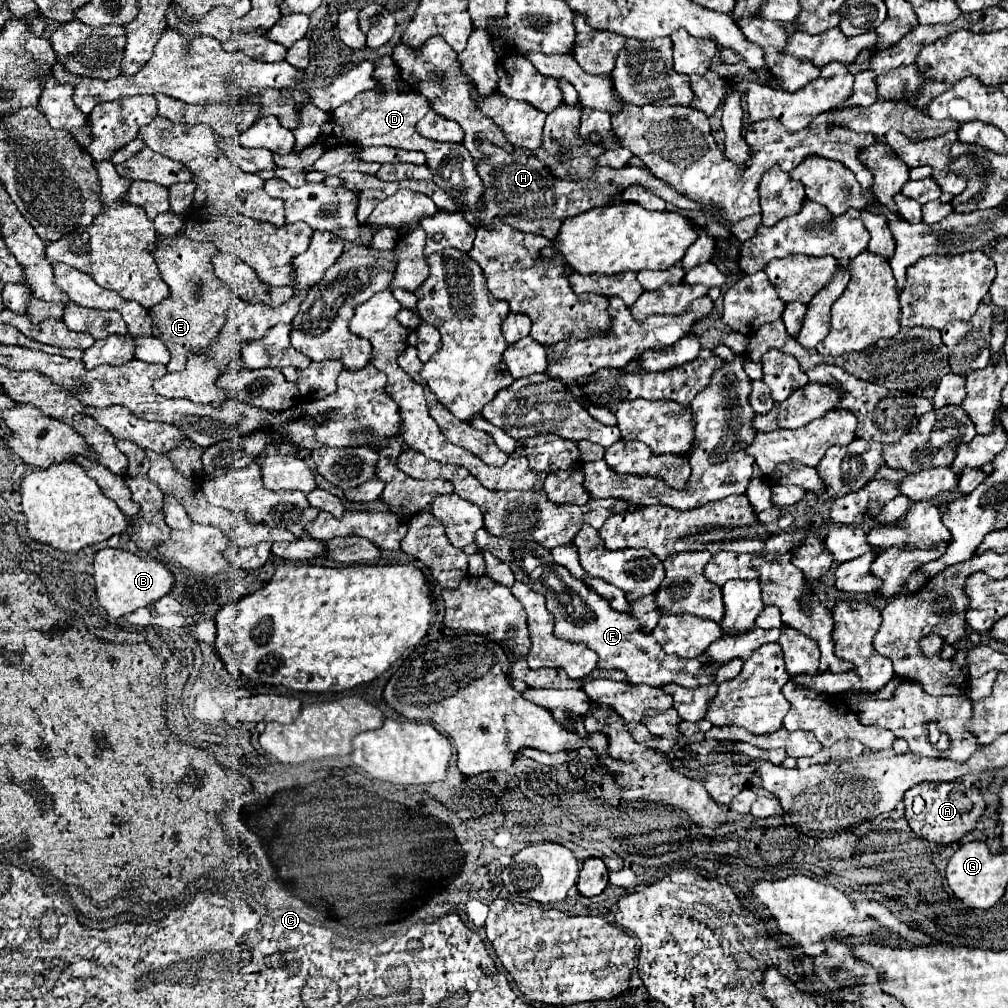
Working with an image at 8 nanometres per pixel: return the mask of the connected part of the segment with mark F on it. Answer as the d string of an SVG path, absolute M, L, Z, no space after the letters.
M480 528L476 532L476 546L480 550L488 550L494 556L498 556L502 562L506 562L512 572L516 574L516 580L524 582L538 594L546 598L546 606L550 614L554 616L554 630L556 638L568 640L568 642L582 642L588 648L592 648L598 654L598 668L610 668L620 670L628 676L628 682L632 684L646 684L646 686L664 686L664 684L680 684L688 688L696 688L698 684L710 684L712 674L716 670L704 670L704 656L684 660L672 654L664 654L660 644L648 634L640 632L640 622L636 616L628 616L624 612L612 610L608 600L598 596L596 592L590 592L584 582L572 578L568 570L558 566L550 552L542 548L536 542L520 542L504 540L498 536L492 536L486 528Z

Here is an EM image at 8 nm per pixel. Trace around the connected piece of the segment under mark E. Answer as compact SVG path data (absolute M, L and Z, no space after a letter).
M158 236L156 240L156 252L154 260L158 264L158 270L162 274L162 280L170 286L170 298L162 300L150 310L150 316L154 320L152 336L162 340L166 348L170 350L170 362L166 364L168 372L178 372L186 366L188 352L206 354L212 340L220 334L220 328L226 322L226 312L236 296L232 296L232 290L224 280L216 278L212 268L212 254L216 252L216 246L210 242L194 242L186 236L174 236L164 238Z

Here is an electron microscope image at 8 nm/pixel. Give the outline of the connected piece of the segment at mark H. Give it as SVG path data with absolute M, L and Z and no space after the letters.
M476 140L476 144L480 144L480 152L482 152L482 158L476 160L476 172L484 184L484 208L480 208L476 216L484 220L484 224L480 224L484 228L488 228L488 224L494 224L494 220L500 218L500 222L520 232L534 232L550 240L556 240L560 226L566 218L572 218L596 206L610 204L618 188L628 188L630 184L642 184L678 208L686 208L686 210L700 208L694 200L688 200L686 196L674 192L668 184L652 176L648 168L624 166L616 170L616 168L596 166L592 168L592 176L588 180L556 178L548 172L548 168L544 168L544 164L540 164L540 160L536 160L536 156L532 156L528 148L514 148L512 152L508 152L506 148L486 144L484 140Z

